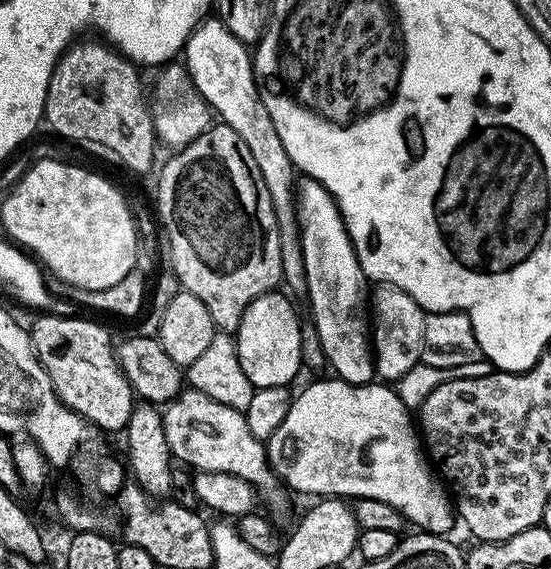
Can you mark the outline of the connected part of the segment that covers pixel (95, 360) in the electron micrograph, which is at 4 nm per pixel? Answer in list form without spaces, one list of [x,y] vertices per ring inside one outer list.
[[[43,313],[29,327],[38,363],[48,372],[58,399],[103,432],[125,431],[136,405],[136,395],[118,367],[116,346],[98,322],[61,314]]]

